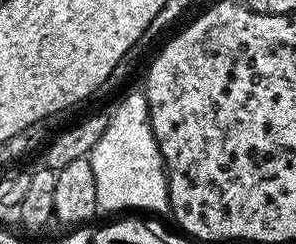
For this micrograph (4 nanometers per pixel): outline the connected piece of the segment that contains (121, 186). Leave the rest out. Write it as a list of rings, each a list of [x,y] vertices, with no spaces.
[[[142,92],[131,93],[110,114],[105,135],[89,154],[93,167],[93,179],[97,179],[97,199],[100,210],[106,209],[163,209],[168,208],[167,171],[163,168],[163,156],[159,154],[153,139],[151,124],[147,118],[147,98]]]

